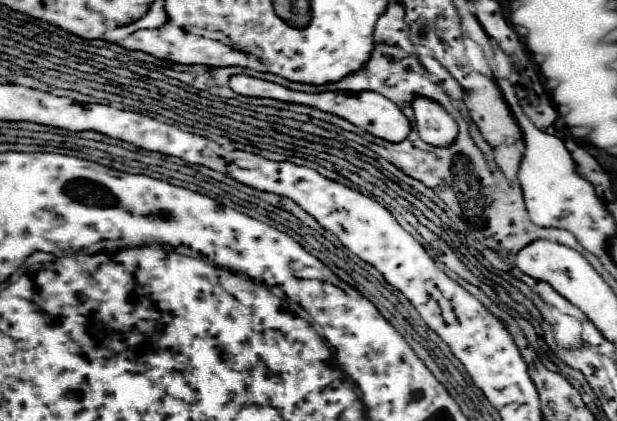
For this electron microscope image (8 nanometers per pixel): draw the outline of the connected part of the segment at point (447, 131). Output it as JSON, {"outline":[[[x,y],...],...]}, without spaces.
{"outline":[[[417,98],[413,100],[413,110],[417,132],[423,142],[447,148],[457,140],[457,124],[439,104],[433,104],[433,100],[427,98]]]}

